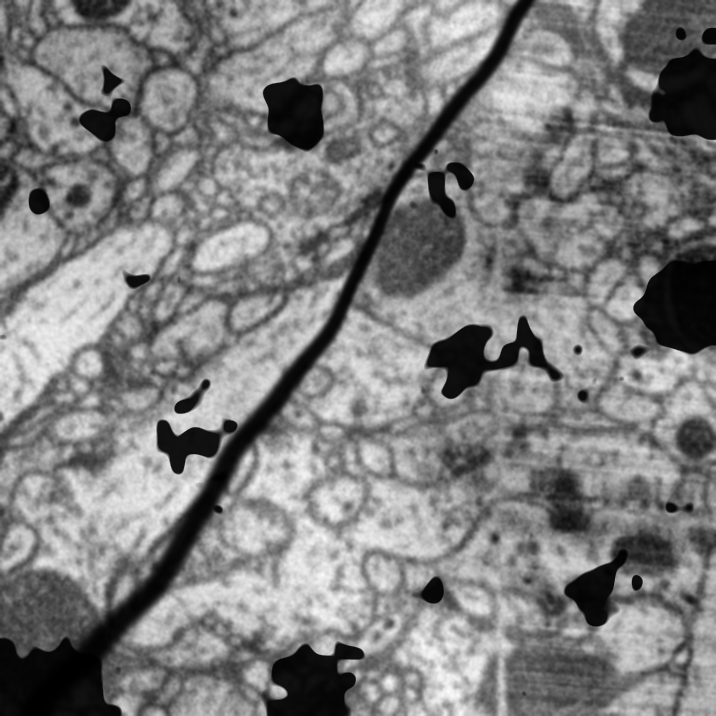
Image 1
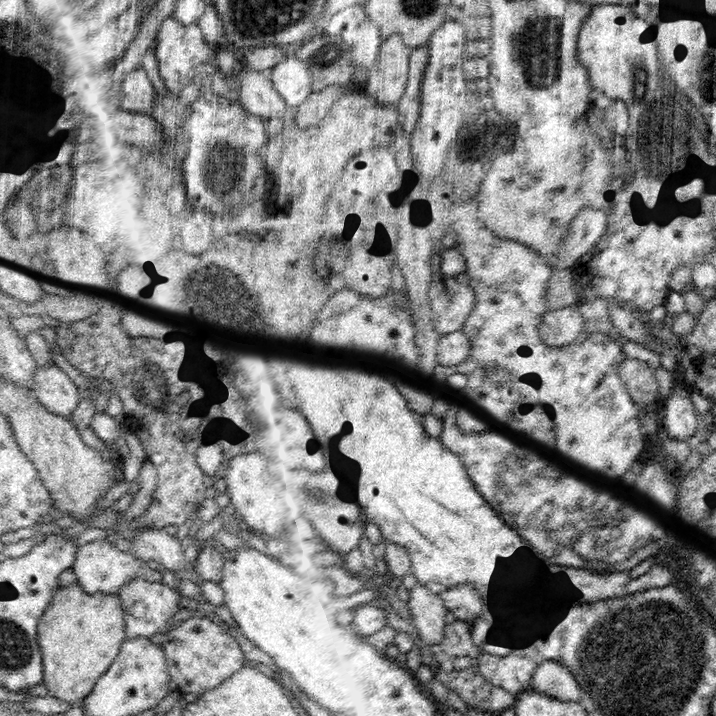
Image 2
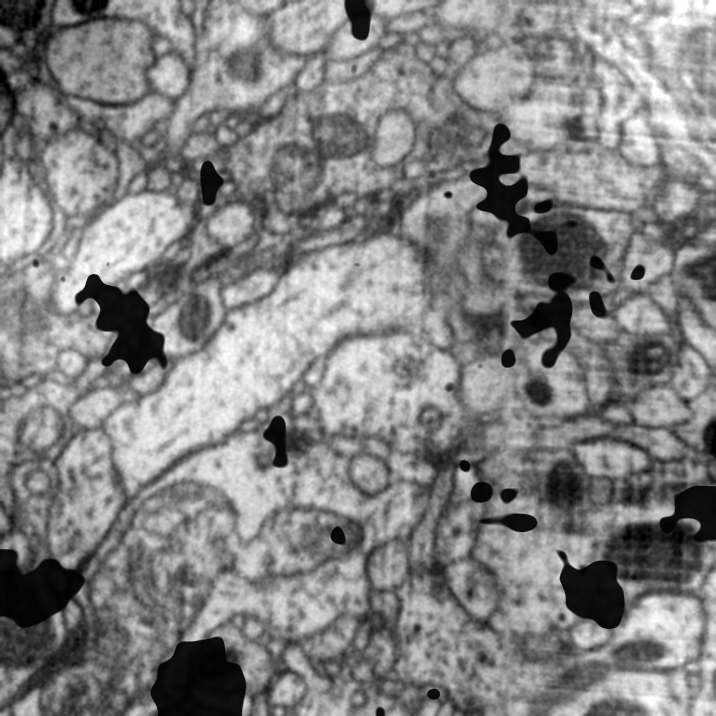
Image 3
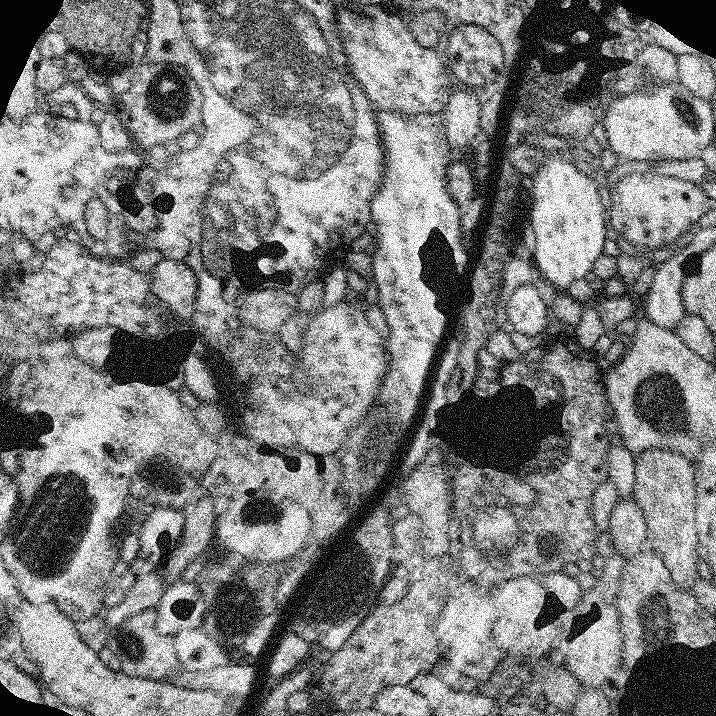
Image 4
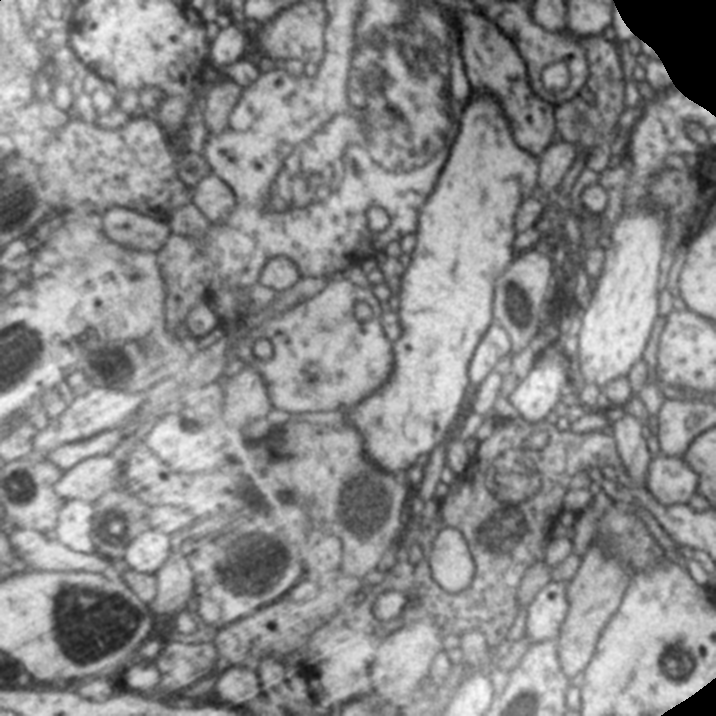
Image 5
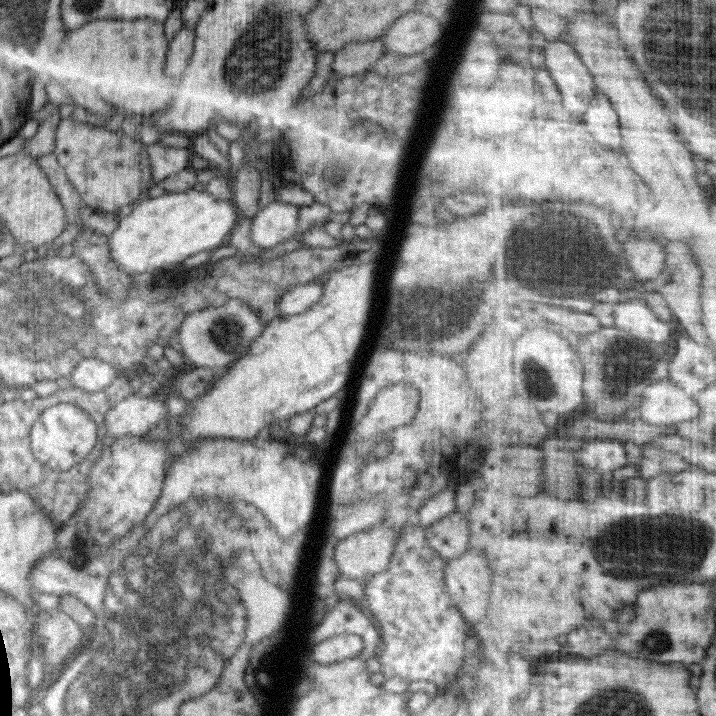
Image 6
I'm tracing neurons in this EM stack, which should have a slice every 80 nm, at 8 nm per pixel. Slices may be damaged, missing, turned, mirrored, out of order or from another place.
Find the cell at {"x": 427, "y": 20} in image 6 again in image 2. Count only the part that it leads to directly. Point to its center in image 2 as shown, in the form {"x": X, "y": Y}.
{"x": 52, "y": 386}

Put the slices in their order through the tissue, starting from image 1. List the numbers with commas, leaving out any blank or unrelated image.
1, 2, 5, 3, 4, 6

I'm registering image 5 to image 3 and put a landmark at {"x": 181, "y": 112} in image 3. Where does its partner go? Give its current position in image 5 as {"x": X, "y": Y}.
{"x": 642, "y": 464}

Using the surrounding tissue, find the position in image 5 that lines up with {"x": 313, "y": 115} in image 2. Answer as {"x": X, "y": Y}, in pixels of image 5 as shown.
{"x": 167, "y": 516}

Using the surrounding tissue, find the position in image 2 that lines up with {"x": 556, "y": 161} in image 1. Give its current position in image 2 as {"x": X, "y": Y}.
{"x": 151, "y": 159}

